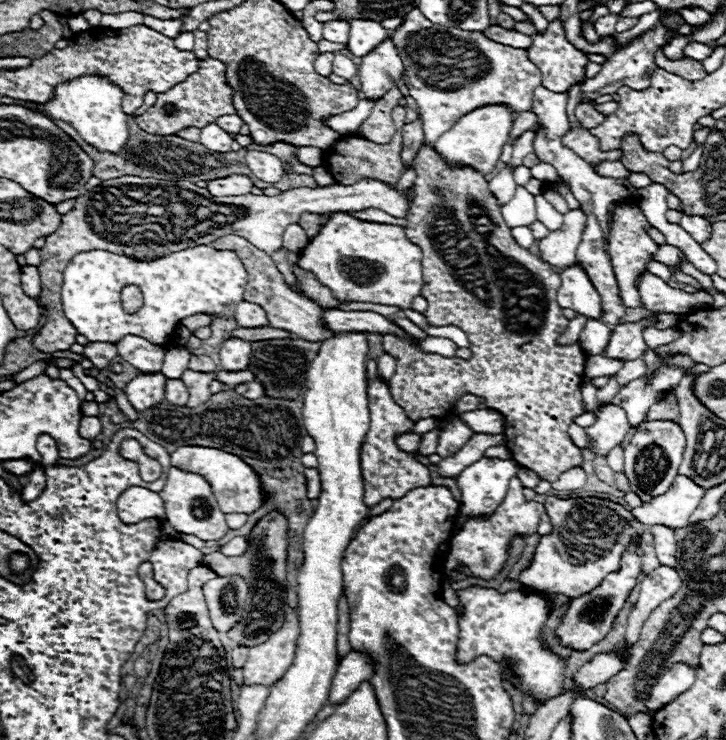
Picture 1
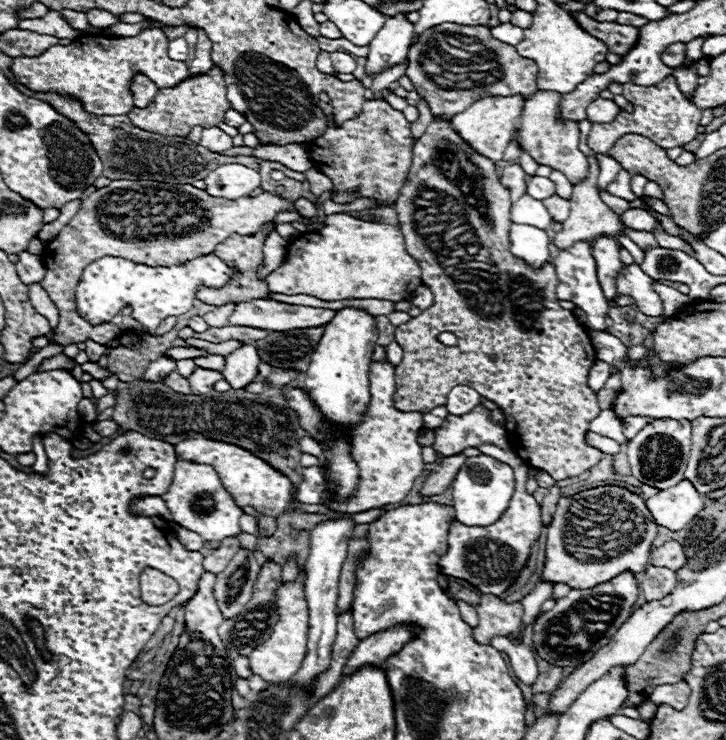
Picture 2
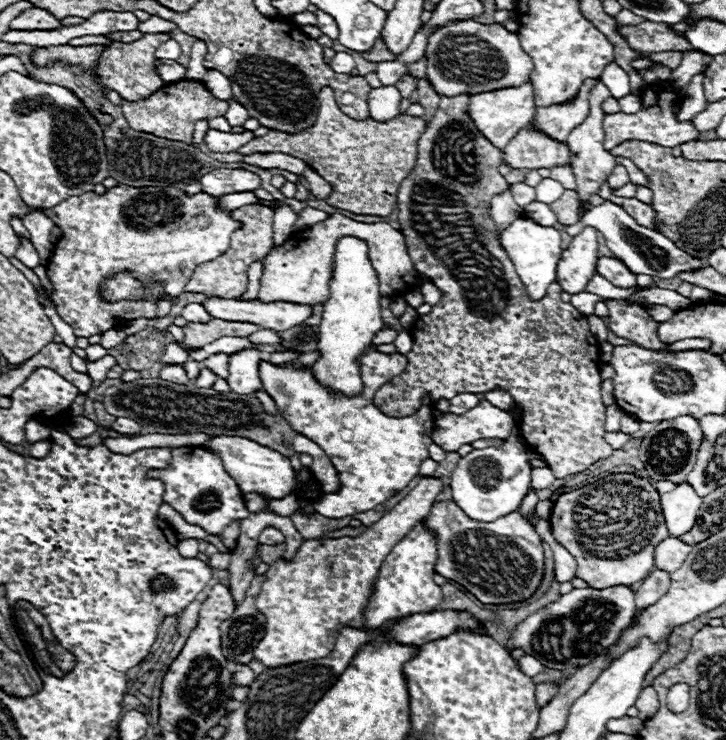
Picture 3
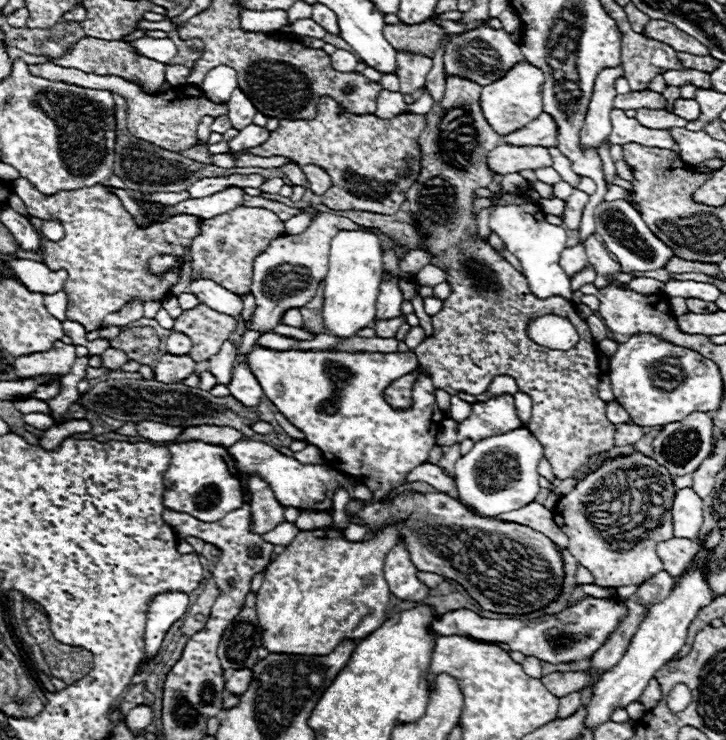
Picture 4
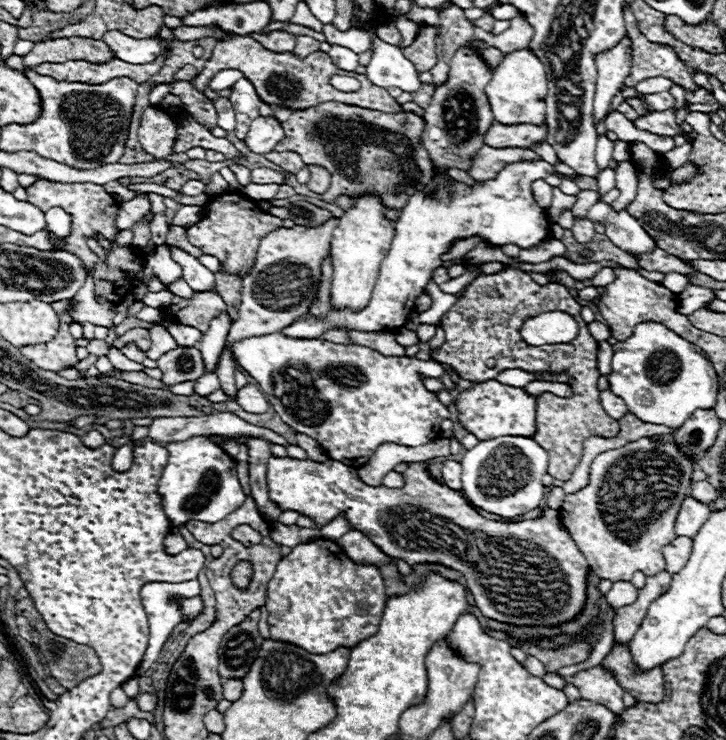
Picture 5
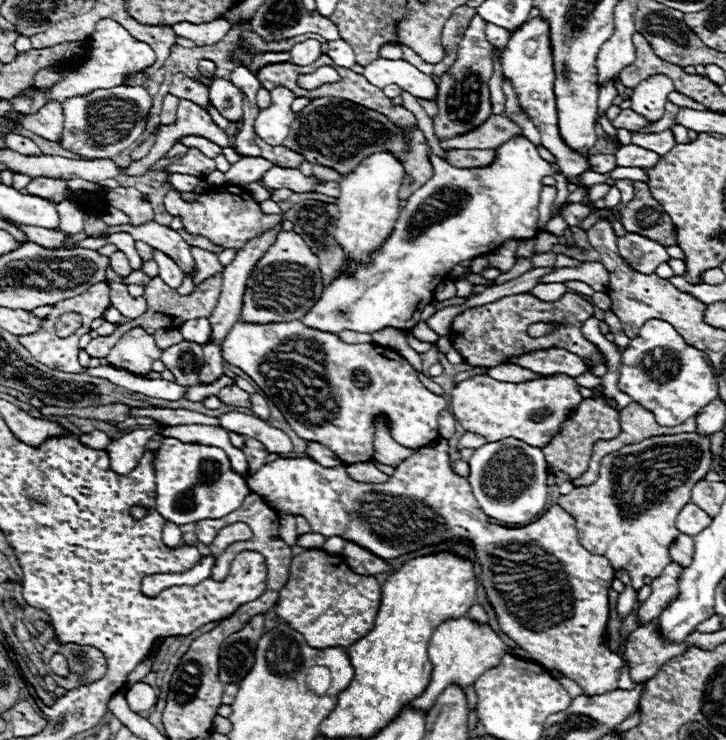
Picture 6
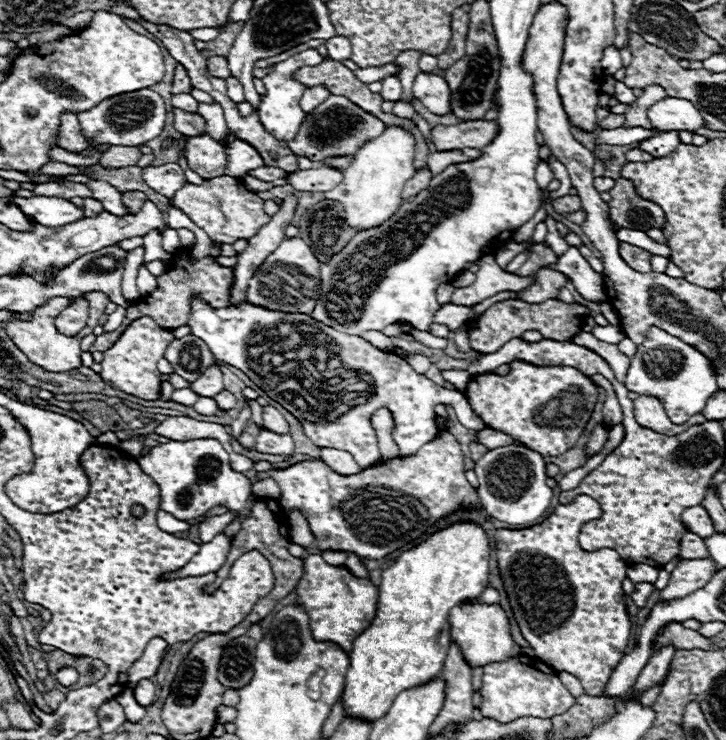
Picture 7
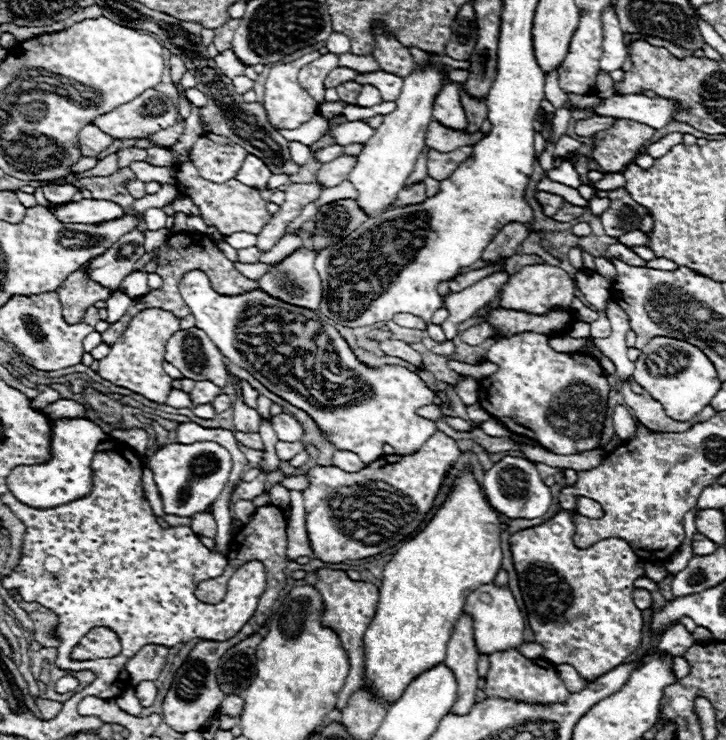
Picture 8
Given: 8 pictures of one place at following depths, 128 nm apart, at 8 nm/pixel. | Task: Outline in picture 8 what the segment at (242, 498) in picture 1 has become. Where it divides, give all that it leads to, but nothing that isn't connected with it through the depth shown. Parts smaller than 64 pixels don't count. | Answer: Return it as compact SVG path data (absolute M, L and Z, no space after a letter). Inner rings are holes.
M436 432L418 452L408 456L382 456L360 472L350 474L336 466L312 466L310 470L306 470L304 474L308 476L310 484L306 490L302 490L302 496L306 506L306 530L314 556L330 564L362 560L368 556L376 556L414 536L422 528L448 470L454 466L460 454L462 452L454 438L446 436L444 432ZM580 496L580 498L576 500L576 512L578 512L578 514L582 514L582 516L596 518L596 516L598 516L598 512L604 512L604 510L602 510L602 506L600 506L598 502L594 502L594 500L590 500L590 498ZM560 510L552 520L520 530L510 536L512 546L512 562L520 580L522 596L526 602L528 624L534 632L534 642L538 642L544 652L542 658L552 662L554 666L570 664L576 666L576 672L584 678L584 682L596 680L600 674L622 664L642 640L642 612L632 602L634 580L644 576L644 564L632 552L632 548L618 538L602 540L586 550L574 546L574 520L568 510Z

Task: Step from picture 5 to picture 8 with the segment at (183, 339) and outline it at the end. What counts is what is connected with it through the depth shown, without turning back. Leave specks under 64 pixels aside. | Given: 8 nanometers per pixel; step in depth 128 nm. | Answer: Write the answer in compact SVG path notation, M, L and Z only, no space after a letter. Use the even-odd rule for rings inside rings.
M192 270L192 272L184 274L184 278L180 282L180 294L190 308L190 314L194 316L194 322L196 322L194 326L204 330L204 334L208 334L208 338L220 348L224 358L228 358L232 364L248 370L270 392L284 398L288 404L304 410L318 424L322 436L338 450L356 452L364 464L370 464L370 462L378 460L380 456L384 456L384 452L382 452L384 444L390 444L396 450L396 454L406 456L406 454L420 450L424 446L424 442L436 432L436 424L432 420L418 416L416 410L432 404L434 398L438 396L438 392L428 388L426 382L416 372L410 372L404 366L388 364L388 366L370 368L370 366L362 364L356 358L356 354L352 352L352 348L348 346L348 342L342 338L342 334L332 324L322 320L314 310L306 310L306 308L298 308L298 306L280 302L276 298L270 298L262 290L252 290L252 292L246 292L240 296L220 296L210 288L208 276L200 270ZM266 322L268 322L266 336L262 336L262 332L256 334L254 336L256 342L252 342L252 344L242 340L244 336L250 336L250 334L242 334L242 332L250 330L254 326L262 328ZM486 420L486 422L482 422L480 424L480 428L486 432L486 434L490 434L490 436L500 436L500 438L508 438L512 432L508 432L500 422L496 422L496 420Z

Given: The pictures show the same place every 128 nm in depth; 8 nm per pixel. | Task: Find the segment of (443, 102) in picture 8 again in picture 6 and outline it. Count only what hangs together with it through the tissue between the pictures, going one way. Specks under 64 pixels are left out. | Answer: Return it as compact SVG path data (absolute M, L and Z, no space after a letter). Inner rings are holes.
M378 58L376 62L366 66L364 78L376 88L386 88L390 84L396 84L404 92L410 92L416 98L436 98L438 92L432 76L426 76L406 60Z

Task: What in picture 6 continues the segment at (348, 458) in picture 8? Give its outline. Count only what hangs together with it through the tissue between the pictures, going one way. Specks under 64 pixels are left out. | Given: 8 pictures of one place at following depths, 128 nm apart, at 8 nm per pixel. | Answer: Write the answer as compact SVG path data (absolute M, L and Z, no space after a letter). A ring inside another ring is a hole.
M308 442L306 446L306 454L308 458L312 458L314 462L318 462L324 468L334 468L334 466L346 466L332 450L328 450L326 446L318 444L318 442Z

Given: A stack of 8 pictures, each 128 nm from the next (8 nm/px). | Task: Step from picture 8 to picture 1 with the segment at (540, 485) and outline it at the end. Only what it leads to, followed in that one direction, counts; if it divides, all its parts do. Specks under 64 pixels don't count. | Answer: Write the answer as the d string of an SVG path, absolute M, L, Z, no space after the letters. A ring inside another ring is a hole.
M482 458L458 474L458 486L462 490L460 498L460 520L464 522L466 516L480 516L492 514L498 504L504 500L508 492L508 482L518 474L520 466L514 460L500 460L500 458Z

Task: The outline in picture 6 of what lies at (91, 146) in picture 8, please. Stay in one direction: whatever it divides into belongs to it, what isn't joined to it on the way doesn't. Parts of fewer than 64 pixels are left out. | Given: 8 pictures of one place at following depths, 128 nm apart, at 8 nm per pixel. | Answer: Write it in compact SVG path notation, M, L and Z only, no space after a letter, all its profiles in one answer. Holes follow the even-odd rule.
M48 102L46 106L42 106L36 114L28 114L28 116L20 116L18 124L24 130L30 130L46 140L56 142L60 132L62 132L62 110L58 102Z

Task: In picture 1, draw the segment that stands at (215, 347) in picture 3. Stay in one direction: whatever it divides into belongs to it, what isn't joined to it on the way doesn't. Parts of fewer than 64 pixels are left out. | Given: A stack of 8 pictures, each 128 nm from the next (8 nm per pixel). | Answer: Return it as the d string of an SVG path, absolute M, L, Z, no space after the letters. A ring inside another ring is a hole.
M126 336L120 340L118 354L138 368L138 372L158 372L162 368L164 350L156 344L150 344L148 340L140 340L136 336Z

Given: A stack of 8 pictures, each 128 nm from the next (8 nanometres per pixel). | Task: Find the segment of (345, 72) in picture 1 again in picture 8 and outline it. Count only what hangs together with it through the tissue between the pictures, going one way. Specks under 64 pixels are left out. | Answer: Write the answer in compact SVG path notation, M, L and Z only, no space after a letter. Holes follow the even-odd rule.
M334 32L324 44L326 44L328 52L332 52L332 54L350 52L350 40L348 40L344 34L340 34L340 32Z

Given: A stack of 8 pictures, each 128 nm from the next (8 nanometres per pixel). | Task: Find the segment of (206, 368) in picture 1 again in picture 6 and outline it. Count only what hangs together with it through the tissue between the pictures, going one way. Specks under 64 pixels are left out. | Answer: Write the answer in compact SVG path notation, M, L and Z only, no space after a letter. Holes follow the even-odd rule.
M280 230L276 236L276 244L266 250L266 254L254 266L246 282L240 320L256 324L300 320L318 302L322 290L324 286L318 270L318 256L312 252L312 248L304 242L300 234L296 234L294 230ZM236 384L224 386L224 390L220 390L216 396L218 396L224 404L228 404L228 406L244 406L244 408L250 408L250 406L252 406L252 404L250 404L250 396L248 396L244 390L240 390Z

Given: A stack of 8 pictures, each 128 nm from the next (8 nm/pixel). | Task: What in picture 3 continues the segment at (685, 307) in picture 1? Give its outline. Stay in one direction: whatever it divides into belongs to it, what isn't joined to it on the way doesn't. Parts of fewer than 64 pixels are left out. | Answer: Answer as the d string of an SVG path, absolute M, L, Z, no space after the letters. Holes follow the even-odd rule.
M598 258L596 272L604 276L608 282L612 282L616 288L634 288L638 286L636 274L624 266L624 262L614 260L614 258ZM650 304L650 306L646 306L646 308L648 308L648 314L650 314L656 322L664 322L664 320L672 318L672 314L674 314L674 310L670 310L668 306L660 306L660 304Z

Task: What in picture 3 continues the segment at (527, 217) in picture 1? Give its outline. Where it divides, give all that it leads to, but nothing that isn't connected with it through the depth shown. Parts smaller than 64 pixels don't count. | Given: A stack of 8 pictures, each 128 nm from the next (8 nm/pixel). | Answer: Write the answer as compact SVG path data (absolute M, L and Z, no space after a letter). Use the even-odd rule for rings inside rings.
M530 202L530 206L524 206L522 208L524 214L528 218L532 218L536 224L542 224L542 226L554 226L558 220L554 216L554 212L548 208L548 204L542 204L542 202Z

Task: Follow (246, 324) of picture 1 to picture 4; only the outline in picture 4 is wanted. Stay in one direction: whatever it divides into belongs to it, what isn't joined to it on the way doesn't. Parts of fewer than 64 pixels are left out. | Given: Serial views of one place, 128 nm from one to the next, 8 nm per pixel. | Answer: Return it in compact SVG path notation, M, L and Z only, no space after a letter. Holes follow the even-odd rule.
M198 280L190 284L190 292L204 304L212 306L212 310L220 310L222 314L232 314L238 316L244 310L242 298L228 292L226 288L222 288L220 284L212 282L212 280ZM298 308L286 310L286 312L284 312L284 316L282 316L282 324L286 324L286 326L294 326L294 328L300 328L300 326L302 326L300 310L298 310Z

